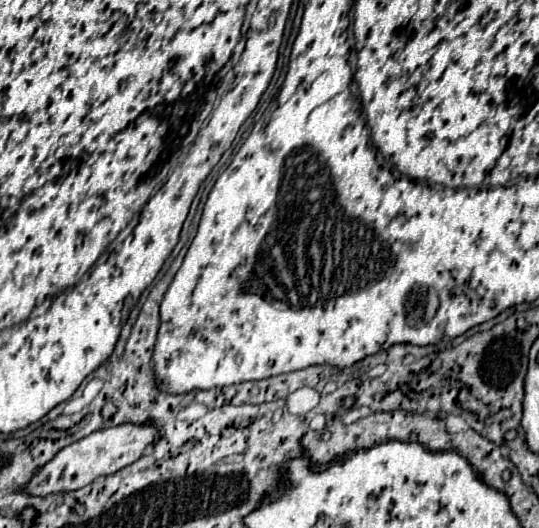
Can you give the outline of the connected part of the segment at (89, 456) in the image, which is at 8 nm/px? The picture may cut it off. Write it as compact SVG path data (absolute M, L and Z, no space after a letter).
M118 425L118 427L110 427L110 429L102 429L102 431L94 431L88 437L60 449L54 459L50 459L46 465L42 465L32 479L24 485L24 491L28 495L38 495L38 497L46 497L50 493L60 493L60 491L74 491L80 487L86 487L88 483L92 483L94 479L102 477L102 475L112 475L116 471L120 471L122 467L138 461L144 451L158 439L158 433L152 425Z

